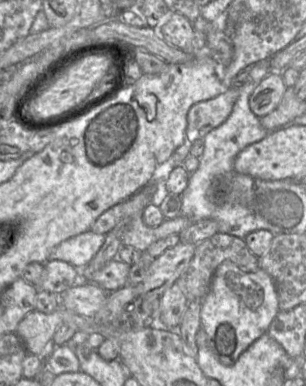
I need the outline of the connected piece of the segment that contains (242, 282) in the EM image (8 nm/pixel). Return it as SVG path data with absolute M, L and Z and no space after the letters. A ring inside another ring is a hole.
M224 261L217 267L210 289L202 300L201 327L207 334L208 346L216 358L224 365L233 365L255 340L267 333L271 322L279 311L275 284L263 269L245 272L231 261Z

